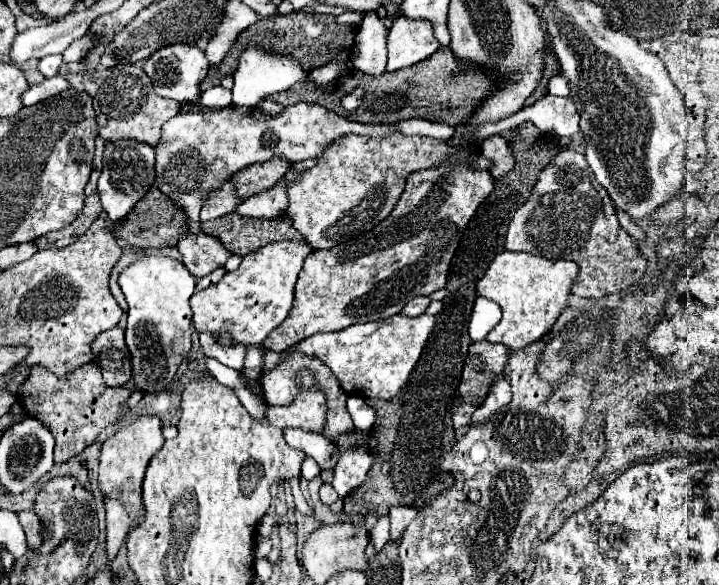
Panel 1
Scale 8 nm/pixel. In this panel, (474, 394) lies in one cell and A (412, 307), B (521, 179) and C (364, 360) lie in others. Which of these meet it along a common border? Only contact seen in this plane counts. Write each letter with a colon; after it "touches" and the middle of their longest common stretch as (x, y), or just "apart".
A: apart
B: touches (457, 388)
C: apart

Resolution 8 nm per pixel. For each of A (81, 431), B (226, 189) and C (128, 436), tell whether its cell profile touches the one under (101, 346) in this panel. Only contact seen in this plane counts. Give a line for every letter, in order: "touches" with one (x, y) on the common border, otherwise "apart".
A: touches (103, 378)
B: apart
C: apart

